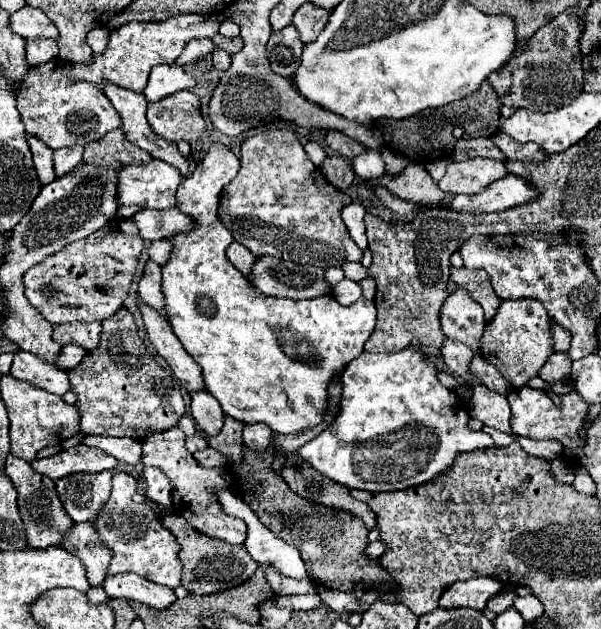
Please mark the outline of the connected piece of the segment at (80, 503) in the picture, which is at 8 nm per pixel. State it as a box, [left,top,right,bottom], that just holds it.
[55,468,115,522]

